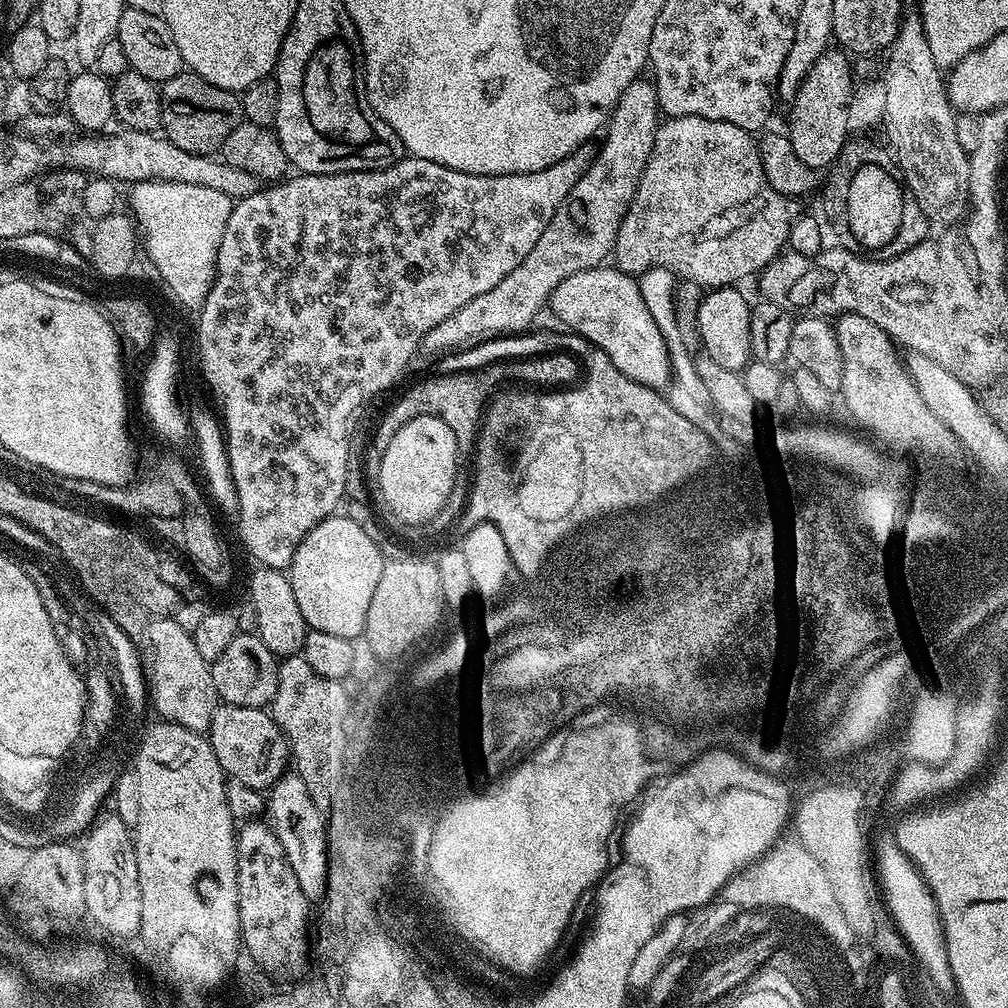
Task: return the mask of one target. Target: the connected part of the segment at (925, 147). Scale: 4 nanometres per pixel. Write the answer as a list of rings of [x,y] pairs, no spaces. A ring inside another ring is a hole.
[[[919,11],[903,13],[900,32],[892,47],[887,49],[887,56],[888,69],[882,79],[886,92],[882,131],[892,143],[894,160],[904,171],[903,183],[919,211],[926,213],[929,221],[955,223],[956,214],[965,213],[964,198],[969,193],[972,161],[970,152],[958,142],[958,113],[948,97],[945,73],[934,62],[934,54],[930,54],[930,42],[924,33]]]

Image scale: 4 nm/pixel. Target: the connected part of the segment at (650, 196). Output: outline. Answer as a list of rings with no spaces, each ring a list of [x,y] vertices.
[[[674,116],[665,119],[657,127],[654,134],[654,150],[650,150],[650,158],[646,162],[646,170],[638,182],[638,190],[634,194],[632,205],[628,207],[628,212],[620,223],[614,249],[615,267],[622,272],[639,274],[650,270],[652,267],[666,266],[672,269],[677,277],[692,280],[705,290],[739,285],[741,283],[739,280],[744,280],[747,276],[752,275],[755,277],[763,272],[777,256],[785,251],[792,224],[802,212],[802,208],[796,204],[799,203],[793,197],[778,194],[778,190],[774,190],[774,186],[770,186],[770,182],[766,182],[762,170],[759,143],[746,130],[742,130],[730,122],[698,118],[697,116]]]

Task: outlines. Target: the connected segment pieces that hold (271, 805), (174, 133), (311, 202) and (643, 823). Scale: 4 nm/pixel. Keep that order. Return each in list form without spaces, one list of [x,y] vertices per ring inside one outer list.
[[[285,774],[272,785],[266,800],[266,812],[269,817],[272,815],[270,827],[278,842],[282,842],[284,857],[290,862],[290,870],[294,870],[294,878],[303,881],[304,872],[327,873],[329,856],[325,814],[314,802],[310,790],[306,790],[306,782],[302,782],[300,776]]]
[[[185,70],[168,79],[160,86],[162,102],[161,131],[180,150],[197,153],[199,156],[213,155],[224,145],[231,130],[243,119],[241,97],[225,88],[214,86],[196,72]]]
[[[591,143],[581,144],[572,155],[546,166],[546,170],[505,176],[471,176],[430,162],[426,158],[405,155],[394,166],[377,172],[343,172],[310,176],[296,174],[283,182],[261,187],[244,200],[233,203],[232,213],[222,234],[222,246],[218,246],[216,277],[203,308],[199,309],[200,325],[196,328],[196,344],[200,347],[200,372],[208,383],[214,399],[220,403],[218,416],[223,423],[227,440],[230,474],[238,494],[240,540],[244,548],[265,568],[287,569],[298,550],[300,540],[318,522],[333,515],[348,488],[348,455],[352,452],[352,431],[356,428],[355,416],[379,394],[388,388],[408,368],[412,355],[420,352],[420,343],[438,322],[450,318],[454,310],[462,310],[470,298],[486,294],[498,286],[510,270],[534,250],[542,230],[550,226],[550,218],[562,206],[564,199],[588,172],[594,159]]]
[[[713,748],[703,752],[687,764],[684,769],[671,775],[666,781],[651,787],[639,803],[639,810],[634,820],[629,824],[628,830],[622,840],[622,858],[620,864],[609,869],[596,888],[596,912],[594,922],[584,942],[577,947],[575,956],[584,956],[584,968],[608,968],[608,976],[616,976],[616,972],[624,972],[624,982],[629,984],[629,972],[638,952],[645,946],[647,939],[652,938],[662,921],[670,916],[690,912],[708,904],[717,897],[718,890],[725,889],[733,876],[741,873],[750,864],[757,863],[762,856],[776,844],[782,832],[787,827],[789,818],[794,812],[794,799],[787,781],[777,776],[772,776],[760,768],[751,765],[735,751],[723,748]]]

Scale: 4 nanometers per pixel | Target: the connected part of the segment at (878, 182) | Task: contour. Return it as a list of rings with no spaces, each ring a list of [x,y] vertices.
[[[866,164],[850,178],[846,194],[846,225],[852,231],[853,238],[861,244],[861,249],[882,250],[900,232],[900,223],[905,214],[906,192],[901,181],[897,177],[896,181],[888,170],[882,164]]]

